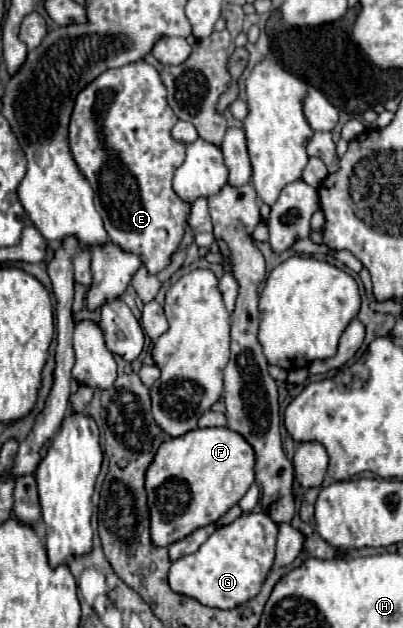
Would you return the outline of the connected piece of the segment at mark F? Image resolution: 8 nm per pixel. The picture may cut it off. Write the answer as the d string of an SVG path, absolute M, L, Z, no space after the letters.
M196 428L162 442L146 470L152 546L170 546L194 530L214 524L254 482L254 450L230 428Z

